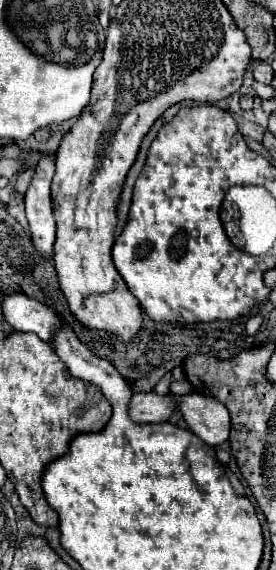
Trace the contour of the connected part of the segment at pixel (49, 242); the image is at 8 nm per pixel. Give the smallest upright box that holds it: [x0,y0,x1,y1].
[26,155,56,259]

